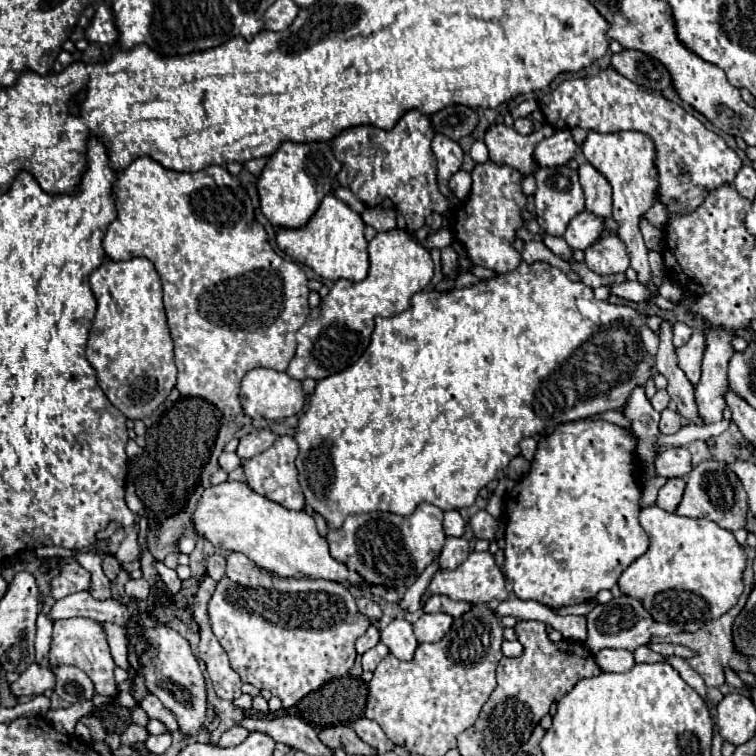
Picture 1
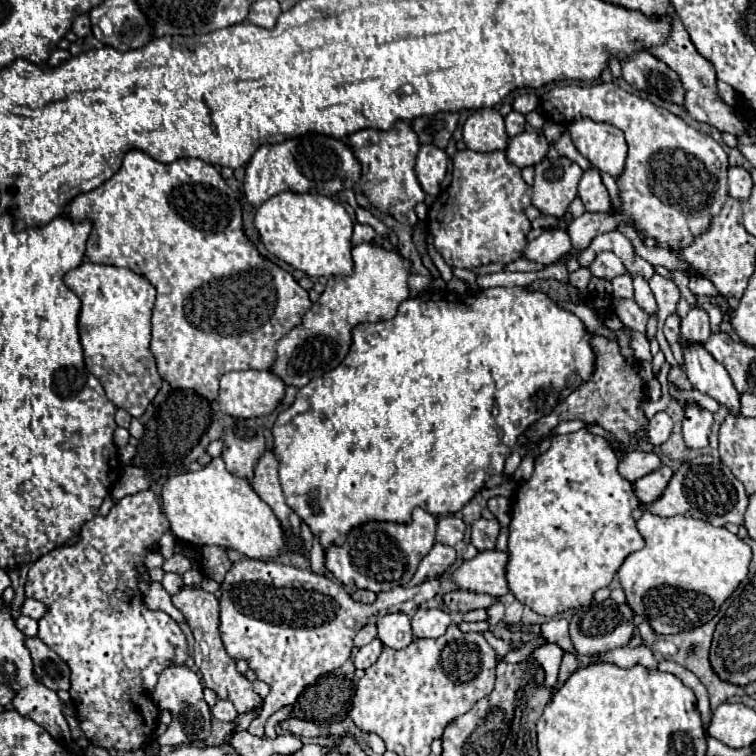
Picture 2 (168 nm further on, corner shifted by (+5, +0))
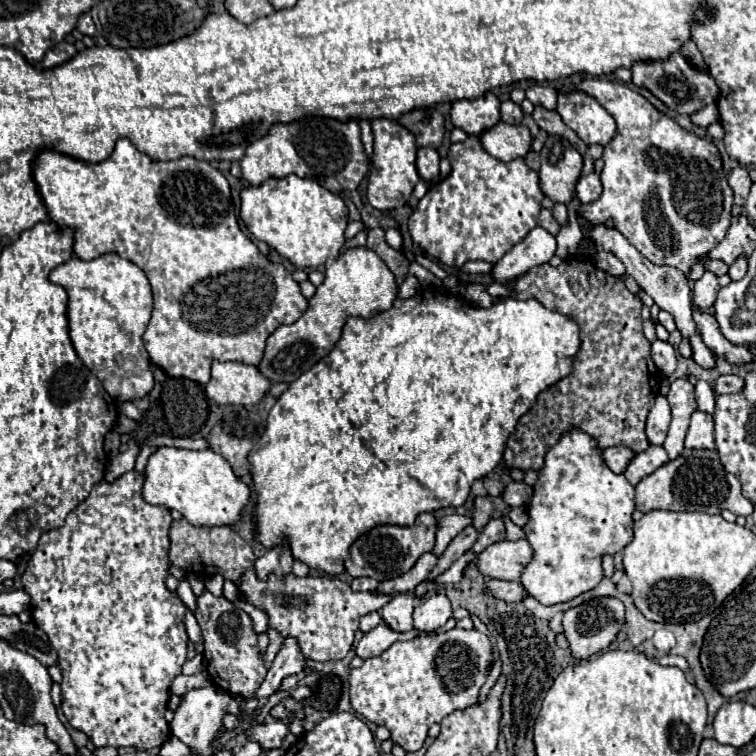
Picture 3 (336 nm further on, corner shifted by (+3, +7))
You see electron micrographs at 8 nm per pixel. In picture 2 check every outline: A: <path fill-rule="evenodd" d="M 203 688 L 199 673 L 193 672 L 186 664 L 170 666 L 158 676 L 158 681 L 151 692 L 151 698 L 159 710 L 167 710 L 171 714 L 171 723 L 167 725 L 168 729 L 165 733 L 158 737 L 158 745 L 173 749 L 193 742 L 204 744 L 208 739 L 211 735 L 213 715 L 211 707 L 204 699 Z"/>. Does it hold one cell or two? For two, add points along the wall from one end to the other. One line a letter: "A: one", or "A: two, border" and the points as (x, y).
A: one

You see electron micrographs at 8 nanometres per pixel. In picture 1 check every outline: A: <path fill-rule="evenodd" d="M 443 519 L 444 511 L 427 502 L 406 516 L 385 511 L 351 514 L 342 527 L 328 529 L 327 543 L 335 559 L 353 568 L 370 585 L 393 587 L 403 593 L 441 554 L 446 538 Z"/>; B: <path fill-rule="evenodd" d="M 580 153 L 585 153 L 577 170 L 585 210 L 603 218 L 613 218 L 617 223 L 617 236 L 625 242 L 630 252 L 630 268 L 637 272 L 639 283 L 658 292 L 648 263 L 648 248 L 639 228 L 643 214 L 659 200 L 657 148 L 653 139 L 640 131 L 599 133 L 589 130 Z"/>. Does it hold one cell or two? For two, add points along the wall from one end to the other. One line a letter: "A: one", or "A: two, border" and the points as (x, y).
A: one
B: two, border (583, 161), (588, 161), (610, 185), (611, 215)

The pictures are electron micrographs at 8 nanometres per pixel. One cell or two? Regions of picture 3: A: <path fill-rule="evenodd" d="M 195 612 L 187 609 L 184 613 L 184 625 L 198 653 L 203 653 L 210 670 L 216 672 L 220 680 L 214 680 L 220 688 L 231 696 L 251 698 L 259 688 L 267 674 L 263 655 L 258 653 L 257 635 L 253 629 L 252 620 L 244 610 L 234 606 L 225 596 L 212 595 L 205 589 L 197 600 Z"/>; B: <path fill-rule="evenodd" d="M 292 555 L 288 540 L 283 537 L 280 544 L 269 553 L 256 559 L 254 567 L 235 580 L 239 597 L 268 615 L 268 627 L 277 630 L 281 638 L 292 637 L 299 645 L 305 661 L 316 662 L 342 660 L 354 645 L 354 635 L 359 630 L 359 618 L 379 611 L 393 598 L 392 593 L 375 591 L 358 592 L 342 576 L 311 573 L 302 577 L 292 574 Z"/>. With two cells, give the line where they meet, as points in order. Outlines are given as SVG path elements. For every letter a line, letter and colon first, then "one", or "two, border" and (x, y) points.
A: two, border (193, 612), (193, 616), (200, 629), (203, 652)
B: two, border (254, 567), (255, 573), (260, 578), (265, 578), (270, 573), (287, 574), (291, 571)

